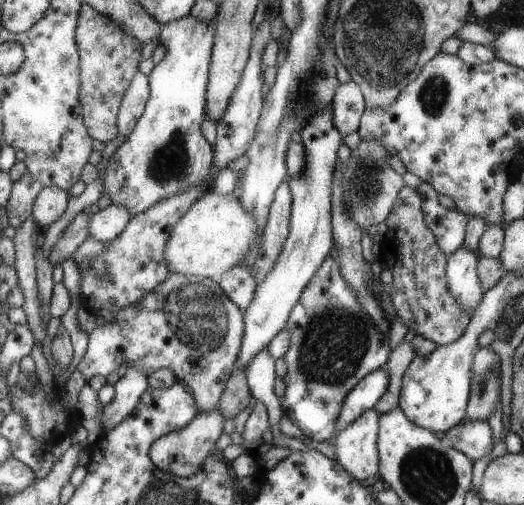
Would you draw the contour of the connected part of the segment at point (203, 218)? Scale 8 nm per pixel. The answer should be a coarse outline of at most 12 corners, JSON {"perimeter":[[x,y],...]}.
{"perimeter":[[207,189],[164,248],[171,273],[219,278],[259,242],[237,193]]}

